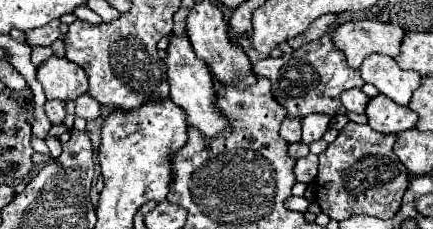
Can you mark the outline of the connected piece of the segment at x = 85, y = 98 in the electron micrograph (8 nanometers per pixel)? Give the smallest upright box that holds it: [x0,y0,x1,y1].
[75,94,99,120]

